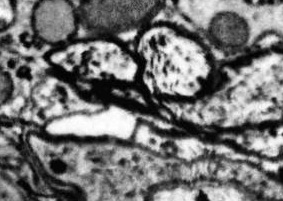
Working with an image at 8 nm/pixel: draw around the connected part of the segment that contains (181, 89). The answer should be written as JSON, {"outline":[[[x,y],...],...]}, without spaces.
{"outline":[[[152,25],[142,31],[136,45],[136,55],[140,57],[142,71],[140,81],[144,87],[150,87],[160,97],[172,97],[172,99],[194,99],[194,95],[200,95],[212,79],[214,63],[204,49],[204,45],[176,27],[170,25]]]}

